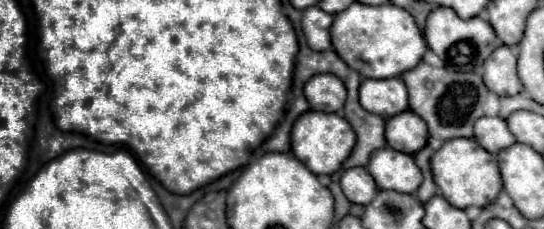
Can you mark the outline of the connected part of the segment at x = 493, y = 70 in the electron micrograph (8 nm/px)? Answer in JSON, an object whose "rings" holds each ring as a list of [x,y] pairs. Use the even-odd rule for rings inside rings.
{"rings":[[[500,46],[484,64],[484,84],[490,92],[500,96],[514,96],[522,92],[522,82],[516,74],[516,52],[510,46]]]}

